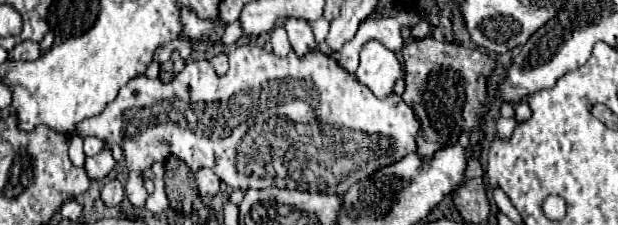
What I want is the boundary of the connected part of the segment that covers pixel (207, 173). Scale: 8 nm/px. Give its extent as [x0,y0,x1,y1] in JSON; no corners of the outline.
[195,168,221,196]

